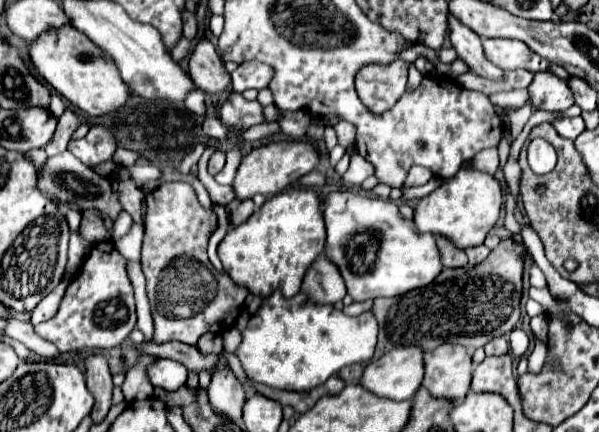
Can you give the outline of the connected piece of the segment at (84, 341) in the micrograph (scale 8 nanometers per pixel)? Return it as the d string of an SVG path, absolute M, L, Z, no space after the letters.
M94 244L90 256L82 266L82 274L78 274L76 280L70 282L58 314L52 320L34 326L34 332L40 338L52 342L60 352L72 352L82 348L104 350L122 344L136 326L132 284L124 264L126 258L118 254L118 250L110 244L98 244L98 248Z

